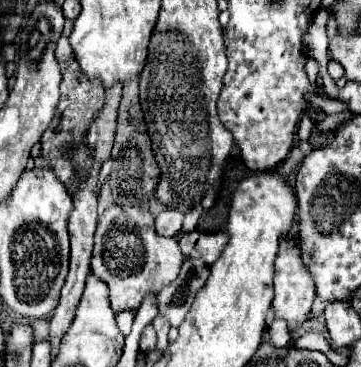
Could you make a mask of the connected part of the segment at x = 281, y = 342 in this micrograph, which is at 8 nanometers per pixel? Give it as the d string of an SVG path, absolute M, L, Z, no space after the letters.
M275 319L267 330L266 340L276 348L283 348L290 341L290 333L283 319Z

